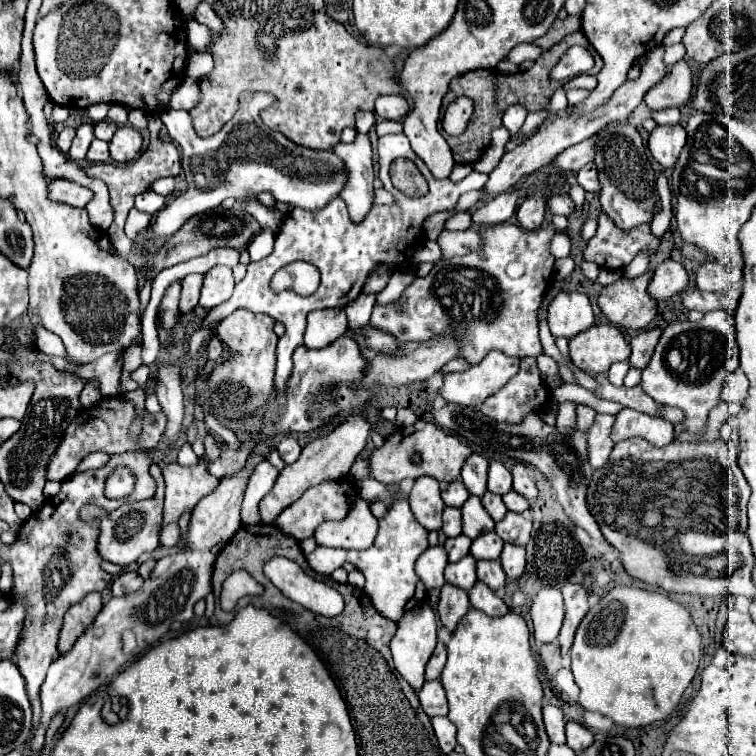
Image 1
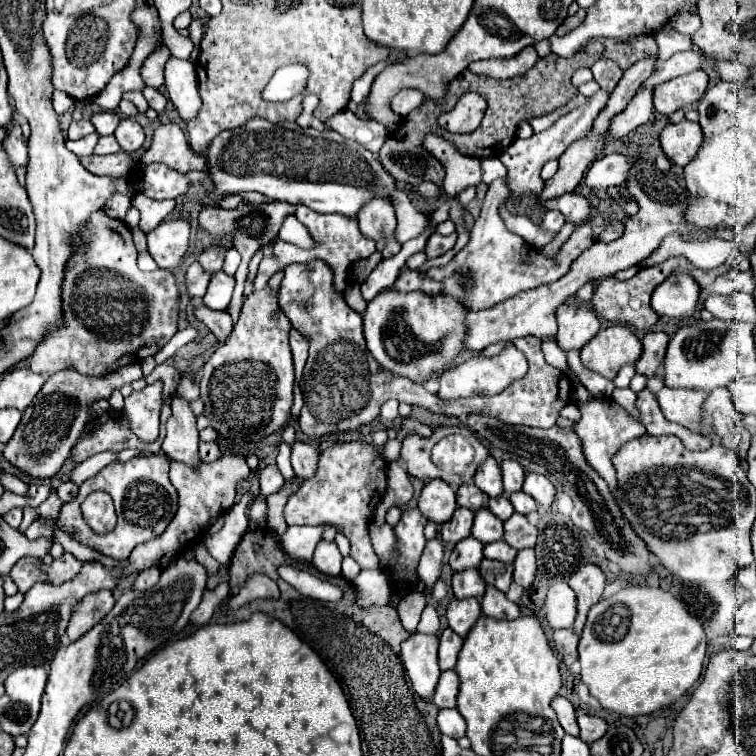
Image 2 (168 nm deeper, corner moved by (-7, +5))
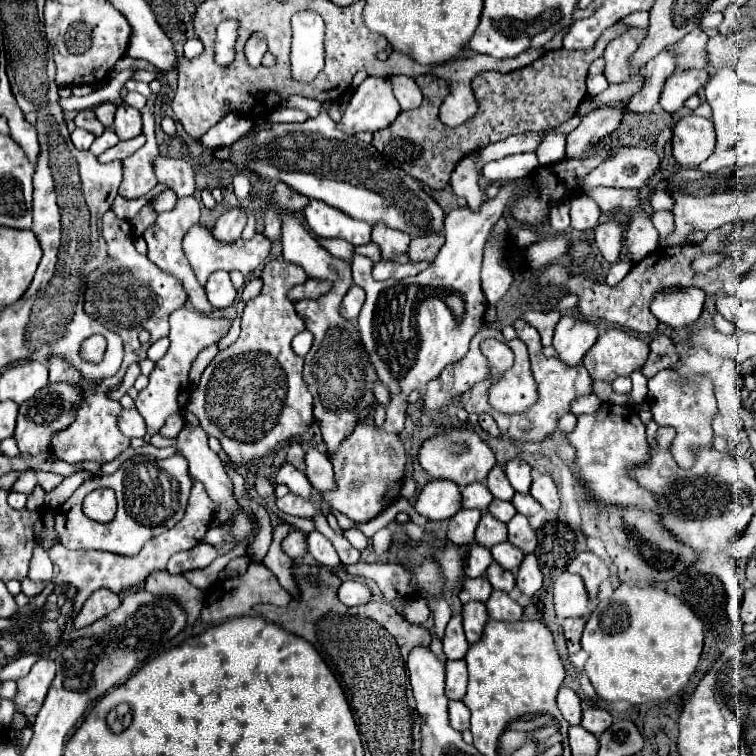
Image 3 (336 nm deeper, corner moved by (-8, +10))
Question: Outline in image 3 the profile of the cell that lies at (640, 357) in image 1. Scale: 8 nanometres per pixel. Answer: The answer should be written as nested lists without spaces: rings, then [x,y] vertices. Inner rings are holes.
[[[657,336],[651,342],[651,354],[649,354],[645,366],[641,368],[641,372],[647,378],[653,378],[659,370],[673,368],[677,364],[677,360],[679,360],[679,354],[677,354],[677,348],[673,346],[673,342],[667,336]]]

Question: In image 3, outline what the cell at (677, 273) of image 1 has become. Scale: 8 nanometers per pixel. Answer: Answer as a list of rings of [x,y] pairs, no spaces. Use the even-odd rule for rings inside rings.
[[[697,288],[659,292],[651,302],[651,312],[671,328],[685,328],[693,324],[703,310],[705,294]]]

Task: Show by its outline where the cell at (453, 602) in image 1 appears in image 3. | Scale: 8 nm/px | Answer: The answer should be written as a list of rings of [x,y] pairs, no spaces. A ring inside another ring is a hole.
[[[471,602],[463,606],[463,626],[465,626],[465,636],[469,644],[475,644],[481,638],[487,620],[489,616],[483,602]]]

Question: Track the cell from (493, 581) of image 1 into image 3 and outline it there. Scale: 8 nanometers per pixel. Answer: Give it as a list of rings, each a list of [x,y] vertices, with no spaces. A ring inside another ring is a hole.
[[[493,562],[491,568],[487,568],[487,580],[491,582],[493,588],[503,590],[503,592],[511,592],[515,588],[515,576],[513,576],[513,572],[501,568],[497,562]]]

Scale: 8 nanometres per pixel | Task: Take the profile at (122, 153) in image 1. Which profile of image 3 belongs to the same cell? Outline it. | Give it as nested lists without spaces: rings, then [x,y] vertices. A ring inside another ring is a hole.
[[[121,100],[121,104],[117,106],[115,112],[115,124],[113,124],[115,134],[119,136],[119,140],[129,140],[141,134],[141,112],[129,104],[125,104],[125,100]]]

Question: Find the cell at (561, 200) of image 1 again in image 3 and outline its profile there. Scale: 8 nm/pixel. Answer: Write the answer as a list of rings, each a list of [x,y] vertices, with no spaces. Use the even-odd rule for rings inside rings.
[[[585,194],[581,196],[573,196],[569,202],[571,208],[571,226],[579,232],[583,230],[593,230],[599,224],[601,218],[601,210],[597,206],[597,202]]]

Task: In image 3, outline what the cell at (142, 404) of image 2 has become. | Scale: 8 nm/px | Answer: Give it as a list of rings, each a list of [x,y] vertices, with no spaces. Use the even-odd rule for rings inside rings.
[[[189,306],[175,310],[169,316],[169,335],[170,346],[167,354],[155,362],[153,372],[149,374],[149,384],[145,390],[139,392],[135,406],[139,410],[139,414],[145,418],[147,424],[147,434],[153,436],[161,430],[161,426],[165,424],[167,416],[171,416],[173,412],[181,412],[189,400],[189,392],[191,392],[191,382],[189,382],[189,370],[193,360],[197,358],[197,354],[219,342],[223,336],[227,336],[229,328],[231,328],[233,320],[231,318],[215,318],[215,316],[205,316],[199,312],[189,308]]]

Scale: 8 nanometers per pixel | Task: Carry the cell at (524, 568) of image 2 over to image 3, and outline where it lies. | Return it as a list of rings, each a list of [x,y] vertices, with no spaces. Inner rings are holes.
[[[527,554],[517,570],[517,588],[527,596],[535,596],[535,592],[541,586],[543,586],[543,574],[539,570],[537,558],[535,554]]]

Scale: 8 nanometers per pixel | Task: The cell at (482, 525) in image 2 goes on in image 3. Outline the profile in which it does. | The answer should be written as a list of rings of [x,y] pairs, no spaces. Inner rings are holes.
[[[483,512],[483,520],[479,522],[479,528],[475,532],[475,540],[485,548],[501,544],[507,540],[507,526],[499,520],[493,520],[489,512]]]

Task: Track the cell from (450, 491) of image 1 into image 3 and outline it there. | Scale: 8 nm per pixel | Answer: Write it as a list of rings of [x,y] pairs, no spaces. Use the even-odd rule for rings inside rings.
[[[475,482],[467,488],[463,488],[463,508],[477,508],[477,510],[485,512],[487,506],[491,504],[491,500],[493,500],[493,496],[485,484]]]

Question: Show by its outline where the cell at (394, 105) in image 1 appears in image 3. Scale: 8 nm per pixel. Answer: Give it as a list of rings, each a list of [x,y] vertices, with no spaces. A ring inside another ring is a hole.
[[[389,76],[389,82],[391,82],[395,98],[399,100],[399,106],[403,110],[419,108],[423,96],[421,96],[419,86],[415,84],[415,80],[411,80],[409,76]]]

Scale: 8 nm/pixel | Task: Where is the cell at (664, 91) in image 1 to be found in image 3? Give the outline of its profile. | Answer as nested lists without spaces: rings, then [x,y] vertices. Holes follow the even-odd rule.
[[[685,70],[681,74],[671,74],[661,92],[661,108],[665,112],[677,112],[679,108],[683,108],[689,96],[697,94],[697,90],[705,86],[707,78],[707,70]]]

